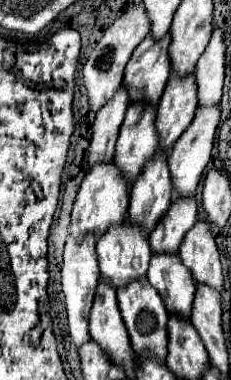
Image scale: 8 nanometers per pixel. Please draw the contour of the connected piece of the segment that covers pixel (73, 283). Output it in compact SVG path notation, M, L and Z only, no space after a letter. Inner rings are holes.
M67 236L65 250L63 250L63 266L61 266L61 284L65 294L65 306L67 306L69 332L75 346L81 346L87 340L91 340L87 326L89 326L89 310L93 304L97 280L99 280L99 264L97 264L97 252L95 252L95 236L85 236L81 244L77 244L73 236Z

